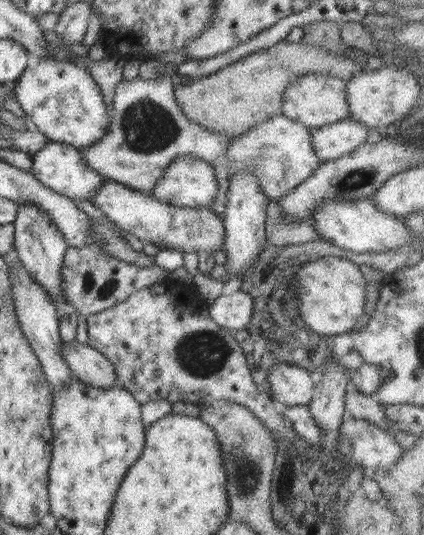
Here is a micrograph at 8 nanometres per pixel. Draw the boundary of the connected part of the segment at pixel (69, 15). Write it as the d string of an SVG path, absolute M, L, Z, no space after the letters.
M78 1L66 7L53 28L54 32L60 34L64 41L72 44L81 43L84 41L86 30L88 30L88 18L92 14L91 10L89 3L84 1Z

